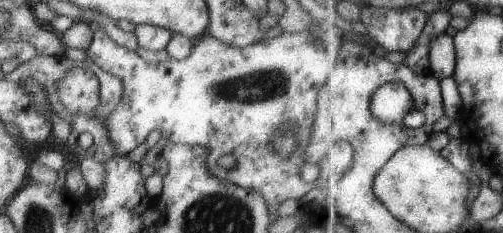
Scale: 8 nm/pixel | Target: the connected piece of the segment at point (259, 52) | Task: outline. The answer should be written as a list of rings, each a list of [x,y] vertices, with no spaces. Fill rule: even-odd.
[[[325,23],[314,31],[301,33],[281,33],[280,35],[261,40],[243,48],[223,44],[211,34],[203,34],[195,40],[191,54],[186,59],[147,62],[137,51],[118,45],[103,29],[94,32],[92,42],[87,50],[89,59],[99,65],[105,72],[118,76],[124,82],[123,98],[119,104],[108,106],[101,101],[101,90],[97,76],[91,70],[71,68],[57,84],[57,92],[63,106],[71,114],[89,114],[107,109],[107,134],[115,154],[128,156],[134,148],[145,142],[153,130],[159,130],[168,142],[199,145],[209,150],[207,168],[213,176],[225,182],[233,183],[249,190],[259,192],[267,203],[268,210],[275,210],[289,198],[299,200],[310,190],[321,188],[324,184],[310,171],[310,162],[303,158],[311,133],[313,132],[318,92],[327,80],[328,74],[338,74],[341,43],[339,27],[334,23]],[[286,120],[295,120],[292,131],[297,138],[297,148],[291,156],[281,158],[273,148],[273,136],[284,129]],[[233,154],[240,160],[240,168],[227,171],[219,166],[219,158]]]

